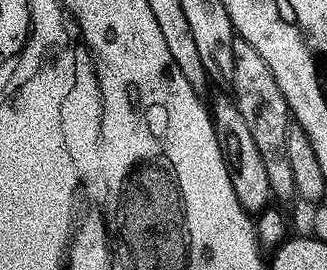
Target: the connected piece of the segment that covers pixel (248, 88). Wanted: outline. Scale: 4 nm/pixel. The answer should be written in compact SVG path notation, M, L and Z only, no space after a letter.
M236 39L234 47L234 75L230 87L233 88L234 100L238 111L242 111L242 119L246 119L246 127L250 127L250 135L254 135L254 143L262 155L262 163L266 166L266 175L270 175L270 187L275 200L297 200L294 187L294 174L290 171L290 155L286 153L286 135L290 124L290 110L266 59L250 47L250 43Z

